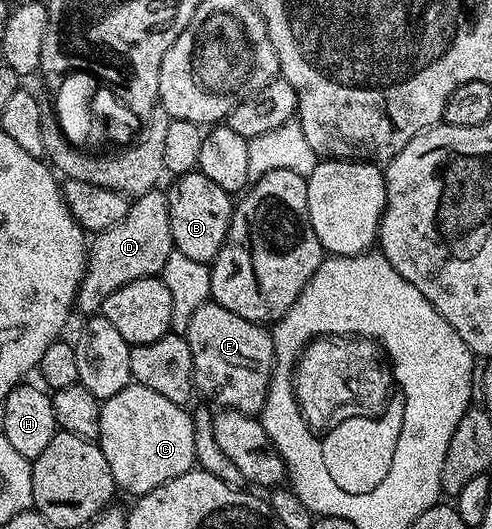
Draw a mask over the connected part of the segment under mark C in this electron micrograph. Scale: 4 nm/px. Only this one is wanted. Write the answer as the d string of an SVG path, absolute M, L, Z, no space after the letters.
M134 382L122 389L122 393L114 393L114 397L101 402L98 442L106 457L106 465L110 465L110 473L114 473L114 481L121 492L129 491L132 497L139 497L193 470L196 461L194 425L192 415L184 411L187 410L181 404L166 401L166 397L154 393L154 389L146 389L146 385Z

